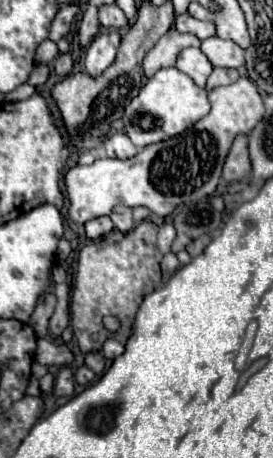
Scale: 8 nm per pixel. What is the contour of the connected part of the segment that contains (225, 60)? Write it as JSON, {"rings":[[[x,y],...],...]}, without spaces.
{"rings":[[[210,37],[200,43],[200,49],[214,67],[224,67],[224,69],[244,67],[244,49],[240,49],[232,41]]]}

